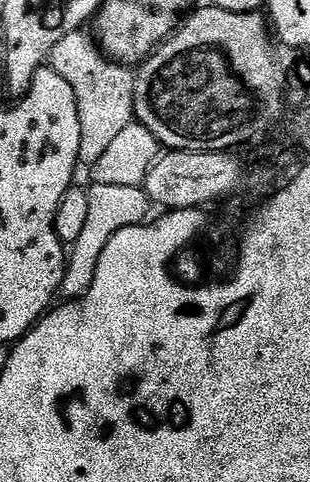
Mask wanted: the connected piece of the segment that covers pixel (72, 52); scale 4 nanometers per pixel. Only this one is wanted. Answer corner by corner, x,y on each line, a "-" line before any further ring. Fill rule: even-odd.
84,31
67,34
55,46
48,58
48,65
75,91
79,107
80,158
85,166
92,166
100,155
111,146
113,139
134,121
134,82
136,75
126,65
112,61
101,52
96,41

